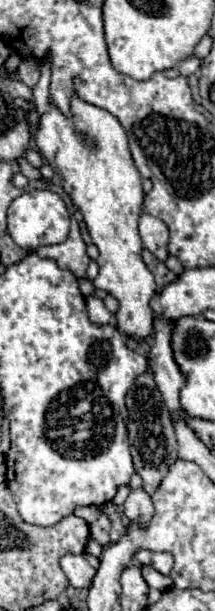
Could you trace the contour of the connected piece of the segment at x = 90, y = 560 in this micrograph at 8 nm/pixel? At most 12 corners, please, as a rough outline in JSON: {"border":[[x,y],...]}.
{"border":[[65,554],[61,568],[75,588],[89,588],[99,558]]}

